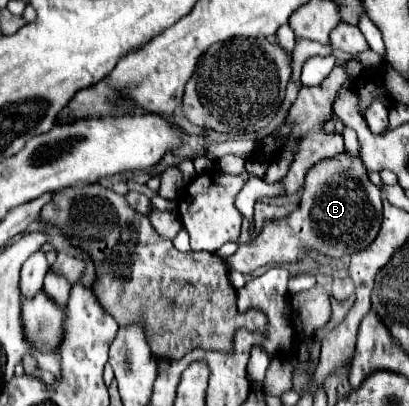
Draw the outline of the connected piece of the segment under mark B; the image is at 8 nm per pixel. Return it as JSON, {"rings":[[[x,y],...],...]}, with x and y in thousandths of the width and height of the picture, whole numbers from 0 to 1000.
{"rings":[[[848,372],[790,392],[751,426],[751,456],[741,461],[736,505],[697,539],[648,549],[633,584],[609,608],[584,608],[575,628],[548,638],[560,667],[589,667],[609,677],[628,658],[653,648],[721,648],[746,623],[736,608],[770,608],[829,638],[844,618],[863,623],[897,608],[932,559],[932,470],[907,451],[897,411],[878,382]]]}

